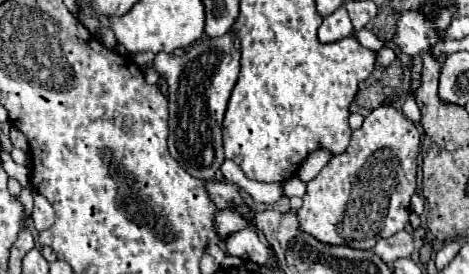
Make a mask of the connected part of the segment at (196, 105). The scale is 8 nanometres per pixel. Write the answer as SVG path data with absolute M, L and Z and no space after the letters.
M229 30L221 38L203 38L193 44L181 58L159 52L153 58L155 72L167 80L169 90L169 152L181 166L199 180L215 176L223 164L221 122L227 110L231 90L237 82L237 62L241 60L239 38Z

